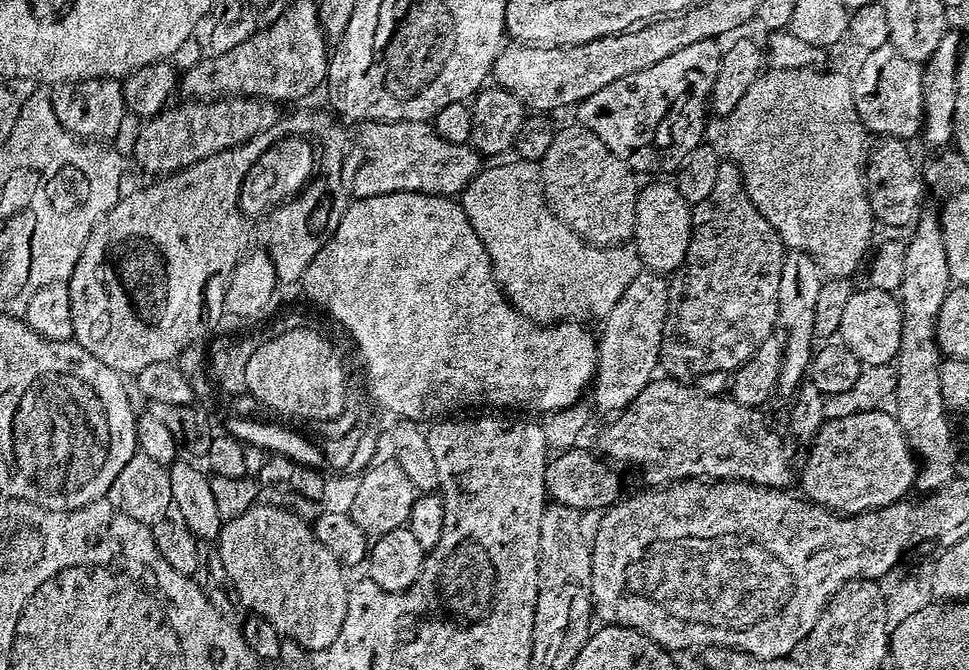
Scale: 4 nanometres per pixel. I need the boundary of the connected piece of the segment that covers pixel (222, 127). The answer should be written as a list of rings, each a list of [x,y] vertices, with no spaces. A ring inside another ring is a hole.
[[[226,96],[219,100],[193,100],[180,102],[175,107],[169,106],[163,112],[145,119],[132,144],[132,156],[136,164],[144,172],[149,172],[149,177],[163,178],[178,172],[182,168],[189,168],[222,150],[230,150],[234,146],[242,146],[242,142],[250,142],[250,138],[258,138],[260,132],[265,132],[270,126],[274,126],[282,116],[279,112],[277,101],[263,100],[257,96]]]

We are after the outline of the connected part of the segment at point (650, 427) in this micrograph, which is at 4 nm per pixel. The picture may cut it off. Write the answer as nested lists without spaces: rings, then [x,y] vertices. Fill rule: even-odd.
[[[652,379],[642,394],[638,394],[623,412],[609,419],[612,421],[601,430],[599,451],[609,461],[617,465],[633,464],[644,475],[648,486],[667,486],[689,478],[707,478],[712,482],[743,480],[779,489],[787,485],[784,483],[788,480],[788,452],[784,449],[784,440],[772,429],[760,408],[742,406],[737,400],[724,396],[703,396],[687,383],[663,379]]]

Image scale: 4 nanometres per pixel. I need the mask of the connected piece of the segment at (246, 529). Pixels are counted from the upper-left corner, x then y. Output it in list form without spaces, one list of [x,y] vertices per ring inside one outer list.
[[[257,504],[238,518],[227,521],[221,527],[216,544],[233,591],[247,611],[266,618],[281,637],[298,642],[311,653],[323,653],[334,644],[346,618],[349,585],[342,574],[343,565],[318,541],[315,529],[303,517],[285,508]]]

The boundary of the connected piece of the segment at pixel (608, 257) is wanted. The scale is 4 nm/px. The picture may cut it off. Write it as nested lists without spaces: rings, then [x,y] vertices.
[[[519,158],[513,161],[513,164],[496,162],[493,168],[485,167],[458,197],[466,218],[470,218],[470,226],[474,226],[474,234],[482,238],[486,254],[490,254],[492,272],[500,289],[521,314],[545,326],[562,320],[584,322],[587,316],[608,316],[618,298],[626,294],[626,286],[630,286],[630,282],[634,282],[642,270],[635,243],[611,246],[587,244],[578,234],[574,234],[574,230],[570,230],[570,226],[566,226],[566,222],[559,220],[548,209],[540,181],[539,163]]]

